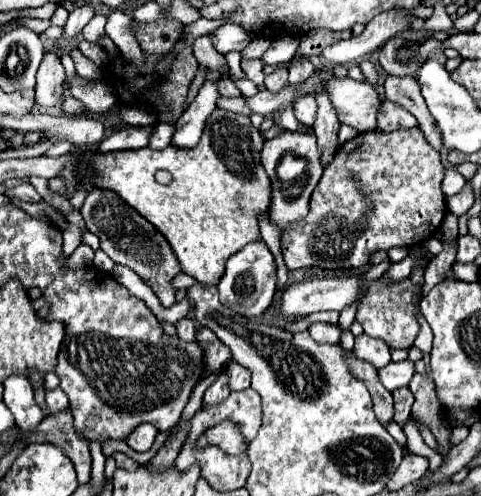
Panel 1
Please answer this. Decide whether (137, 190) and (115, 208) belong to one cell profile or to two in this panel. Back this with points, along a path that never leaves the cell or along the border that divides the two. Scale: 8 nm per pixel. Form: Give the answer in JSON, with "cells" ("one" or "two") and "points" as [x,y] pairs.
{"cells":"two","points":[[86,192],[92,189],[114,192],[119,198],[124,199],[129,206],[137,210],[143,218],[151,222],[166,238]]}

